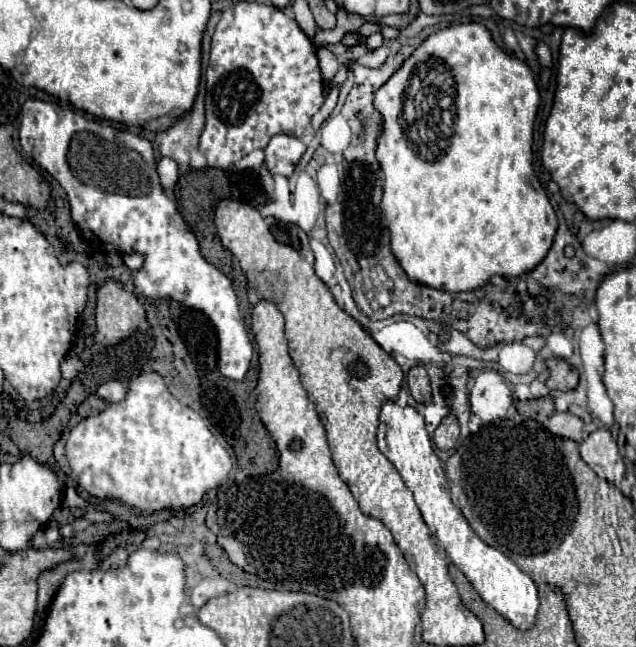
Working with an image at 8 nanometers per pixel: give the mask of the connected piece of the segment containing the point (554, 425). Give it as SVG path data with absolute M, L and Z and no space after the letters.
M564 412L564 414L554 414L550 418L550 424L548 424L548 430L556 436L562 436L562 438L570 438L574 442L582 442L582 420L570 412Z

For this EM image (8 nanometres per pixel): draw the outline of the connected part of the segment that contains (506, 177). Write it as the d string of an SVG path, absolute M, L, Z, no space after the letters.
M482 22L454 24L454 26L448 26L444 30L430 34L410 54L410 58L406 58L400 64L400 68L388 78L388 82L376 92L374 108L382 114L378 148L376 148L376 160L380 162L380 168L384 172L384 198L380 206L388 222L388 230L392 238L392 252L410 280L426 284L430 288L448 290L448 292L466 292L466 290L484 286L494 274L522 276L544 260L546 252L552 246L552 238L556 234L558 222L548 202L548 196L532 168L532 130L534 130L538 104L540 104L540 94L538 94L536 80L534 80L530 66L524 60L516 58L514 54L502 50L494 42L492 32Z

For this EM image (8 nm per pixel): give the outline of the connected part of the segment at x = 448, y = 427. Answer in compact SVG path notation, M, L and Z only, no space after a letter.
M448 416L434 432L434 444L440 450L452 450L456 446L456 440L460 436L460 428L454 416Z

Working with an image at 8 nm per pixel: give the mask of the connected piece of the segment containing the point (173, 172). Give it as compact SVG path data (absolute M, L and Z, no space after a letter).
M162 158L158 162L158 174L160 174L160 182L164 188L172 188L178 180L178 166L176 160L172 158Z

